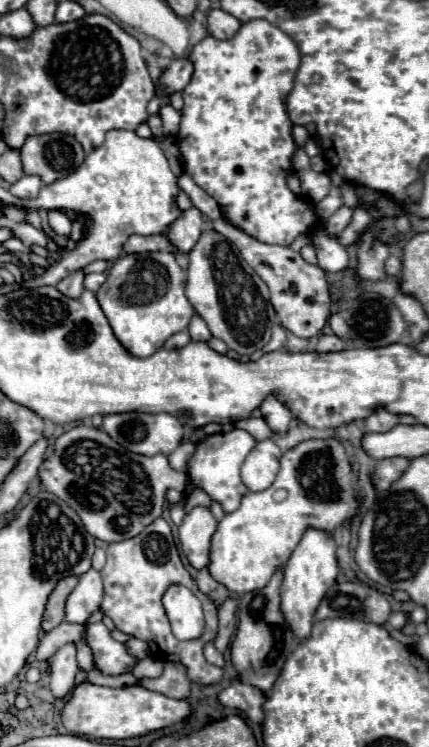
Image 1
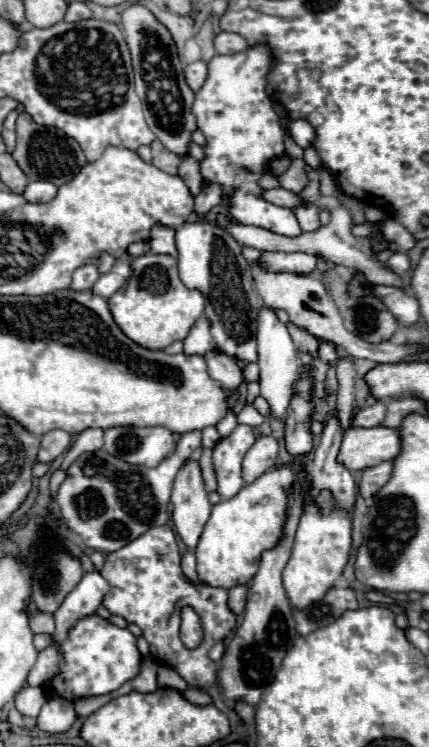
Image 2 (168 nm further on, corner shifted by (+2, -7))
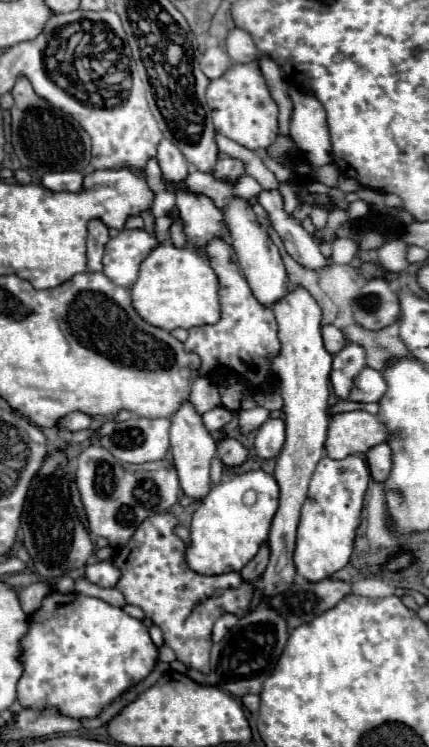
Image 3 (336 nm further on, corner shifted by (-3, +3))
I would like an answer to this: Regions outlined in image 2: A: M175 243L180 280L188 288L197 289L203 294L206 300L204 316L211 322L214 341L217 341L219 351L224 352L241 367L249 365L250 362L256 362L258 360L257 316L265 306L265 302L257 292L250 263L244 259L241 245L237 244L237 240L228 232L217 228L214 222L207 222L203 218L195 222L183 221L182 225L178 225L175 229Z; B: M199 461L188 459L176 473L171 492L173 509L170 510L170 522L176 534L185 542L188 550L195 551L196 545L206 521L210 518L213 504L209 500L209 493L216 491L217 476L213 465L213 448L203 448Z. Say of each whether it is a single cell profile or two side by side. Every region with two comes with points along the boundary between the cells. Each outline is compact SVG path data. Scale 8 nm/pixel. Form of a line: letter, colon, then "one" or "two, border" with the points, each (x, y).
A: one
B: two, border (199, 461), (201, 476), (205, 490), (208, 493)

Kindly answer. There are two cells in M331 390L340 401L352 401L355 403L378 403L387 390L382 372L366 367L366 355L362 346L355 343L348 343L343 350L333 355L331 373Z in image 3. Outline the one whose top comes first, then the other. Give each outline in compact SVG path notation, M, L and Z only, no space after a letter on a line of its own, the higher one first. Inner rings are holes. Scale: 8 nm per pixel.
M348 343L333 355L330 385L340 401L348 401L354 387L355 377L366 367L366 355L362 346Z
M364 367L355 377L349 400L355 403L378 403L386 390L382 372Z

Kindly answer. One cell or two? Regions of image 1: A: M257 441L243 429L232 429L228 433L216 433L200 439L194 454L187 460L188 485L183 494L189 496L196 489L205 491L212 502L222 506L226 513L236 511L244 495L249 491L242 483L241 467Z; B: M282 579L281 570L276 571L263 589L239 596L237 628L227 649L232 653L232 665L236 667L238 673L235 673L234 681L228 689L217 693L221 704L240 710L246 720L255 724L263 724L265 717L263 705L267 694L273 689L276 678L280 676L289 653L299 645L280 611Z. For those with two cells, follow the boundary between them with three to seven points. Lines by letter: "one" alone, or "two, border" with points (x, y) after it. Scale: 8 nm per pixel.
A: one
B: two, border (235, 676), (247, 684), (256, 686), (266, 694)

